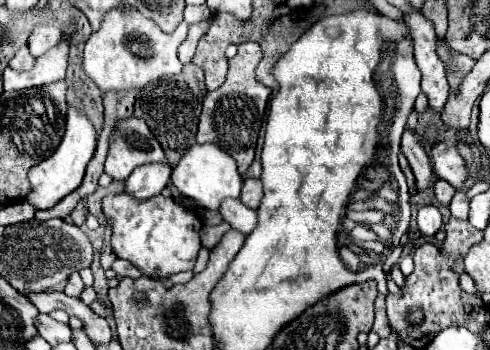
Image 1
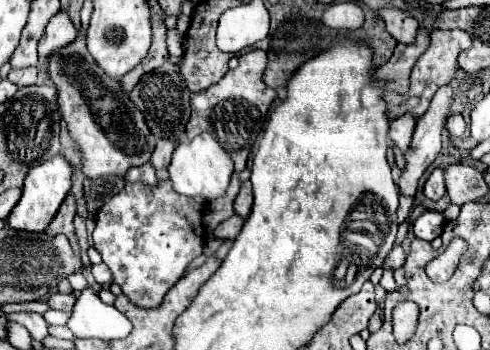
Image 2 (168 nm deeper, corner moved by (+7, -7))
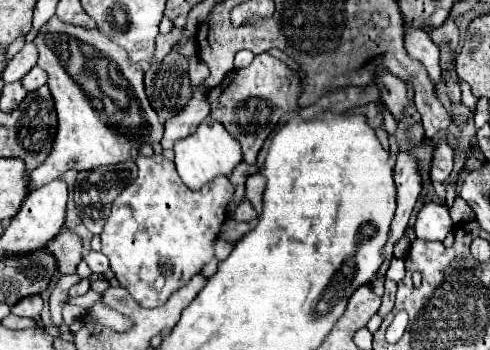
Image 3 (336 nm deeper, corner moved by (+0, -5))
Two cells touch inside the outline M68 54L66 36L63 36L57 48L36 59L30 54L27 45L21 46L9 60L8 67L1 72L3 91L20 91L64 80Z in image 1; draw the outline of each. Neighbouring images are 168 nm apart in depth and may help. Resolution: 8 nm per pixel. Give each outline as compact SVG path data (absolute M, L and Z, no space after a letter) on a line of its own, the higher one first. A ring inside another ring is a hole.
M63 36L57 48L53 48L53 50L35 59L32 69L19 71L6 67L1 72L3 91L20 91L28 88L47 86L48 84L53 84L53 82L64 80L68 54L67 37Z
M23 45L16 51L16 55L9 60L8 67L13 68L13 70L28 71L32 69L34 63L35 58L30 54L30 49L27 48L27 45Z

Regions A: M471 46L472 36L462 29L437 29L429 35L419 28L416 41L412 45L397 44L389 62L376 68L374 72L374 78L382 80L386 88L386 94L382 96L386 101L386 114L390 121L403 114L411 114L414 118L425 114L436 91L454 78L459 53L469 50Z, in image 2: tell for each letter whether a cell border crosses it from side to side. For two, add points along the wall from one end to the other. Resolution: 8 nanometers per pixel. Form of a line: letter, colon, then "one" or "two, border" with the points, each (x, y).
A: two, border (430, 35), (428, 46), (412, 66), (408, 88), (402, 93), (396, 91), (386, 92)

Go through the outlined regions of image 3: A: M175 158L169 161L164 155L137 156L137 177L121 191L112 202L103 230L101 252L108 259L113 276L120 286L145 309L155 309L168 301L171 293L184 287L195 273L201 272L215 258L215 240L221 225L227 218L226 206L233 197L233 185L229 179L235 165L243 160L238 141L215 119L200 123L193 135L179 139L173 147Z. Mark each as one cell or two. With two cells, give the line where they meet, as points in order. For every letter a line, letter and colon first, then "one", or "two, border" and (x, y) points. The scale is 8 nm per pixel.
A: two, border (173, 161), (179, 178), (193, 190), (198, 190), (207, 182), (220, 175), (228, 176)

